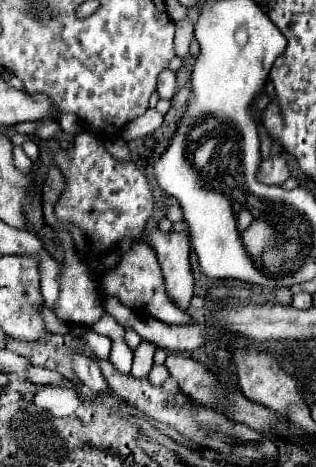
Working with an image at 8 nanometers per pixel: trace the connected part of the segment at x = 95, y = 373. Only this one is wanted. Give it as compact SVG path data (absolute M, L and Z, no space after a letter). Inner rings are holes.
M75 353L75 357L71 357L71 363L75 365L75 377L79 379L81 385L85 385L87 389L97 391L97 393L107 391L107 383L101 375L101 369L91 357L87 357L83 353Z

